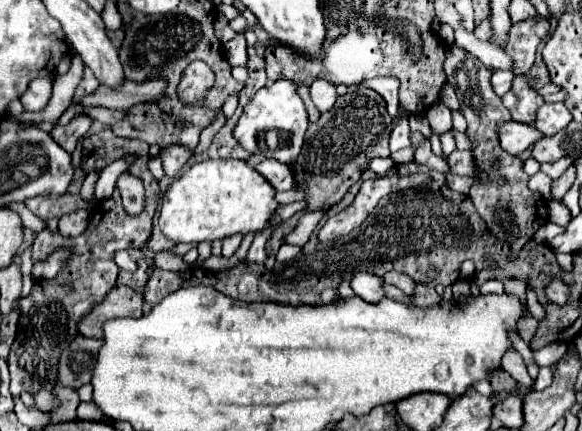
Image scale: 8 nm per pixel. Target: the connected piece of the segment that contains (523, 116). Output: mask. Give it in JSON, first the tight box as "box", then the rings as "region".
{"box":[511,76,543,124],"region":[[[515,76],[511,90],[517,96],[517,104],[515,104],[515,108],[511,108],[511,118],[517,122],[533,124],[535,112],[543,104],[543,98],[529,84],[527,76]]]}

